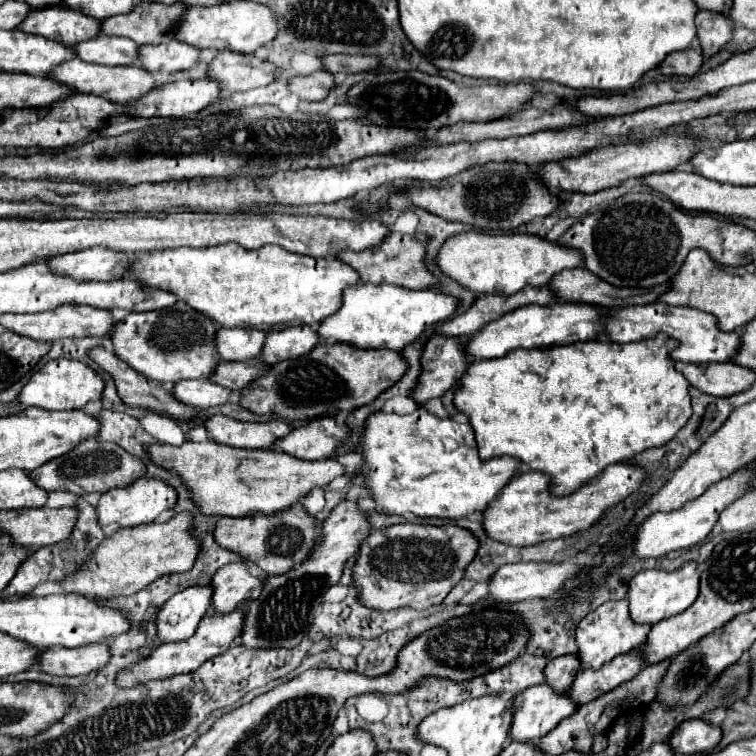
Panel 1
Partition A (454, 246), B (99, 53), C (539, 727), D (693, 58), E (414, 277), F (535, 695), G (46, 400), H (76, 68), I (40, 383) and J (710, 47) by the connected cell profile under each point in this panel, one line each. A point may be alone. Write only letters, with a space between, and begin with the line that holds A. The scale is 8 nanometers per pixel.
A
B
C F
D
E
G I
H
J

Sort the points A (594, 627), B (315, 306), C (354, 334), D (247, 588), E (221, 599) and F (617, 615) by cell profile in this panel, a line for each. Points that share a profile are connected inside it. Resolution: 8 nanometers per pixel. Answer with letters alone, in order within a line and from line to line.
A F
B
C
D E

